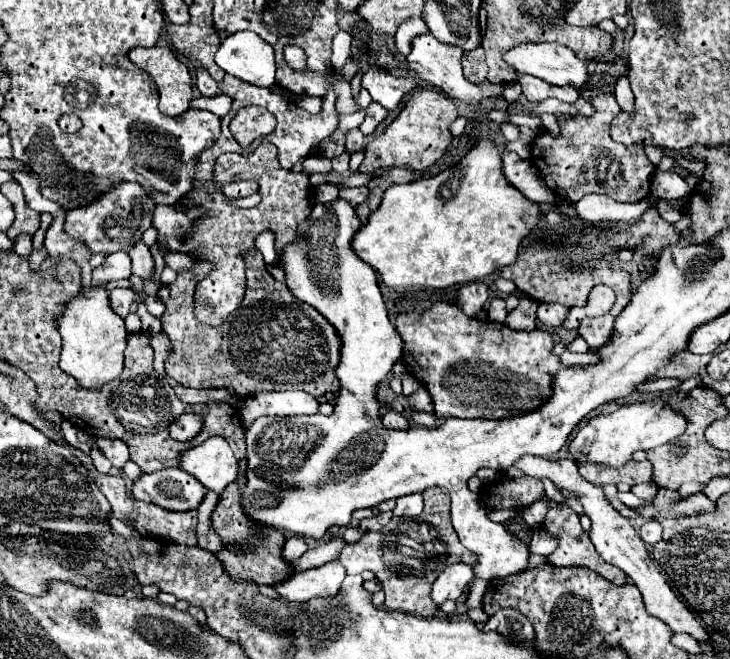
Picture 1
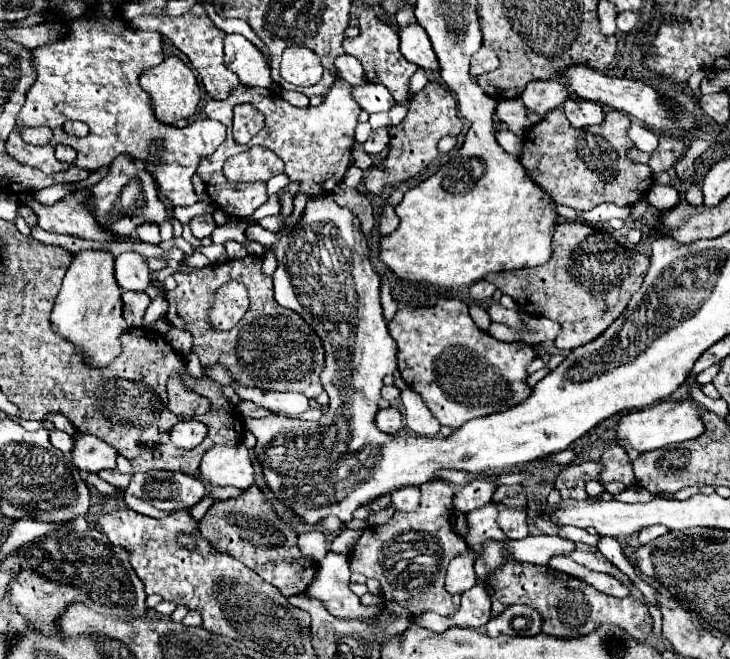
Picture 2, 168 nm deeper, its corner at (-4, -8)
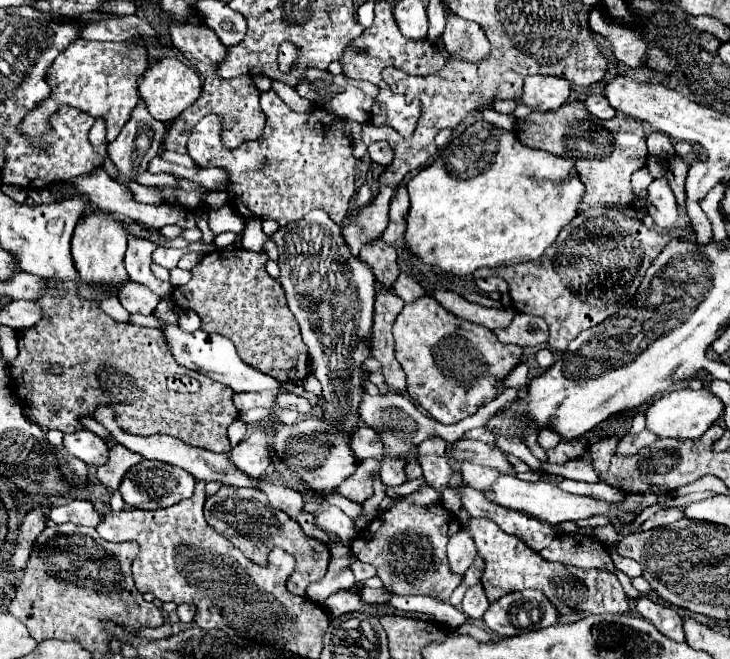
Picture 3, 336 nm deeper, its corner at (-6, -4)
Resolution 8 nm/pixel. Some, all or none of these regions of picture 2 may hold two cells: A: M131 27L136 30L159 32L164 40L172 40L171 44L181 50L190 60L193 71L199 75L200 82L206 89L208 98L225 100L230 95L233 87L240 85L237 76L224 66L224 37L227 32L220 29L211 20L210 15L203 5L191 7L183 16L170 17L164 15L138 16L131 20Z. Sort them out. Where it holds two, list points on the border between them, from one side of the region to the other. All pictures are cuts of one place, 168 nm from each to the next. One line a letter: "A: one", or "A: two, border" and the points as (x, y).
A: one

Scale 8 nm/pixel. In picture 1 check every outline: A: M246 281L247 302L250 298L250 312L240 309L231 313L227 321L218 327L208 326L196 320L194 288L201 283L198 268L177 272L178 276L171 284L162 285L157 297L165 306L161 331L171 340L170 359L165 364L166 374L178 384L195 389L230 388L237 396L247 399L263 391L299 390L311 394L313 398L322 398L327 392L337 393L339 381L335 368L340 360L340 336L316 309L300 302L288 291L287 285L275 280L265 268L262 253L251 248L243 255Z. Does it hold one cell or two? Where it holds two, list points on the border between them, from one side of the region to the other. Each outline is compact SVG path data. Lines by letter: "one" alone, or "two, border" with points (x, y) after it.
A: one

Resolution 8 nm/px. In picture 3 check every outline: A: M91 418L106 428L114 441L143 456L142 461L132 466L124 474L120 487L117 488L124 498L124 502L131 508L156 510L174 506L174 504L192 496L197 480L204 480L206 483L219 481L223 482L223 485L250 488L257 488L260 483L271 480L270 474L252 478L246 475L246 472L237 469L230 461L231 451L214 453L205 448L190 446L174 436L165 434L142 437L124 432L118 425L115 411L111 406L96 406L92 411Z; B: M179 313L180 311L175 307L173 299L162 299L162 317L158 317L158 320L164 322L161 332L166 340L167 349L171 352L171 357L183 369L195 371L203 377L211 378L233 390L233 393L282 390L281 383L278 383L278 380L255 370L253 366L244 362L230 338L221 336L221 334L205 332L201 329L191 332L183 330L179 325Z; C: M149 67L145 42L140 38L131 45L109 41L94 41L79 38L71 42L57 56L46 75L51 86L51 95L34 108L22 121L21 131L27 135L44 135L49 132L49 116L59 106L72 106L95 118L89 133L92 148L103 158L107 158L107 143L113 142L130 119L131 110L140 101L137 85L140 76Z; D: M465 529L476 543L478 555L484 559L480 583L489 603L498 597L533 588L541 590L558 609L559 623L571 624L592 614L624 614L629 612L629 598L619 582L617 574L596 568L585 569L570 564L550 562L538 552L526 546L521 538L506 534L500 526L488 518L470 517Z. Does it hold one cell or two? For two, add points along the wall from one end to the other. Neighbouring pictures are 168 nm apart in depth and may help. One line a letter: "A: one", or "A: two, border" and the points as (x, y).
A: two, border (143, 459), (158, 459), (177, 465), (181, 469), (185, 469), (196, 481)
B: one
C: two, border (95, 119), (100, 117), (104, 121), (106, 128), (104, 137), (107, 142)
D: one

